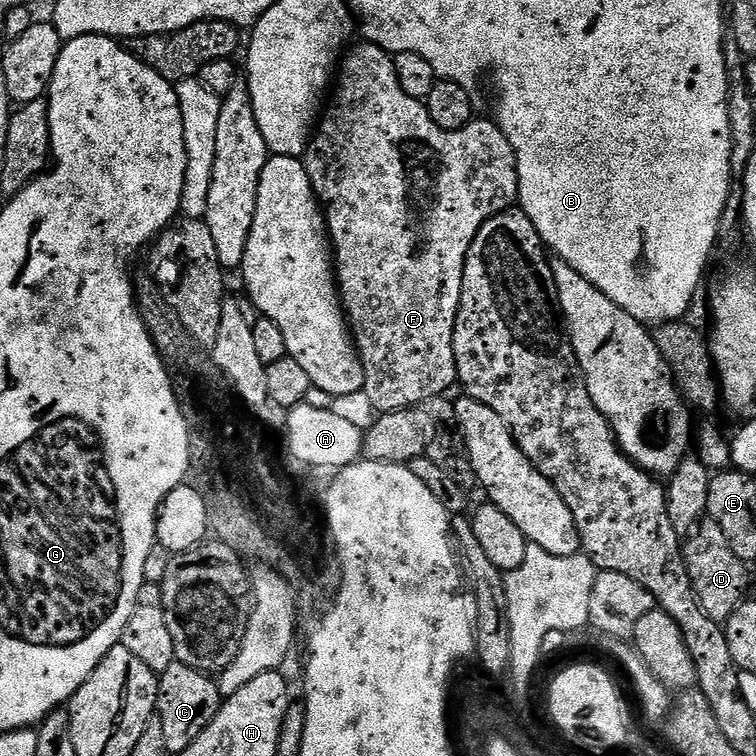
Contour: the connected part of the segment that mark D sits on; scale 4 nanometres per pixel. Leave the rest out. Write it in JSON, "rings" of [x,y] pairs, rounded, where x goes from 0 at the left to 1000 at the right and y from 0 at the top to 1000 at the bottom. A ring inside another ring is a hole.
{"rings":[[[935,685],[926,689],[921,694],[918,702],[903,716],[905,742],[907,743],[907,754],[913,759],[913,770],[918,786],[923,791],[926,804],[934,807],[934,812],[939,817],[944,817],[950,823],[960,823],[966,817],[966,812],[971,812],[971,807],[976,807],[976,802],[991,792],[989,783],[989,757],[991,747],[981,743],[981,738],[976,738],[976,733],[971,733],[971,728],[966,728],[966,717],[960,717],[960,706],[955,706],[950,690]]]}

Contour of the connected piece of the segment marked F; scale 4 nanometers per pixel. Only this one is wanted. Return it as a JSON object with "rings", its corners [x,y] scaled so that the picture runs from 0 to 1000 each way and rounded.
{"rings":[[[476,56],[472,63],[462,62],[458,73],[448,81],[442,120],[437,127],[437,140],[427,144],[426,157],[413,184],[407,187],[407,200],[402,202],[399,210],[413,242],[413,250],[418,253],[419,266],[429,282],[442,335],[442,358],[450,382],[450,396],[471,463],[476,468],[476,478],[481,485],[479,524],[480,528],[487,528],[488,537],[495,542],[493,546],[532,545],[549,541],[549,534],[565,536],[574,525],[589,522],[597,508],[604,507],[598,454],[603,417],[611,394],[616,336],[632,304],[638,304],[638,299],[648,287],[657,286],[660,280],[673,279],[684,269],[688,257],[685,214],[680,204],[680,193],[675,193],[669,177],[664,177],[661,165],[649,157],[646,159],[627,156],[616,168],[604,175],[585,172],[585,167],[579,167],[579,161],[569,156],[565,136],[553,130],[542,130],[542,124],[532,119],[532,108],[526,108],[526,98],[521,93],[520,75],[499,58]]]}

